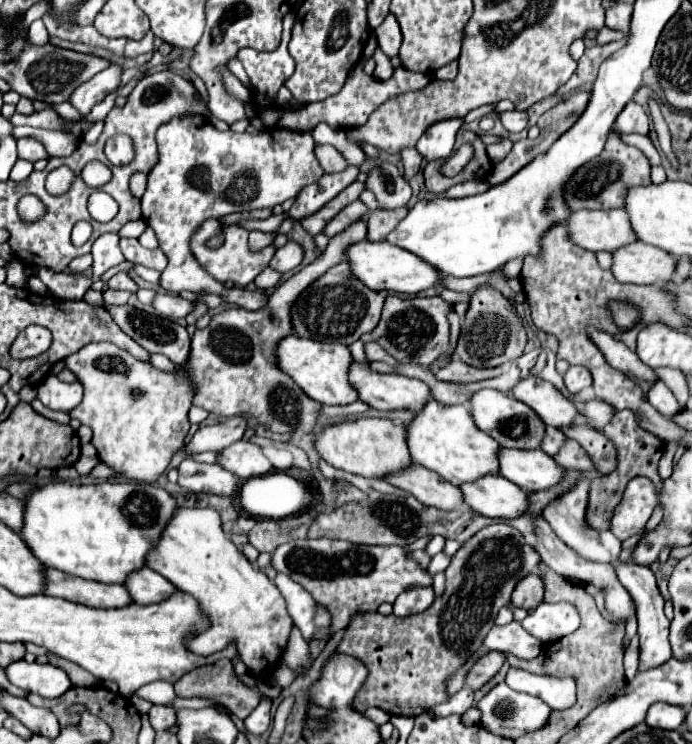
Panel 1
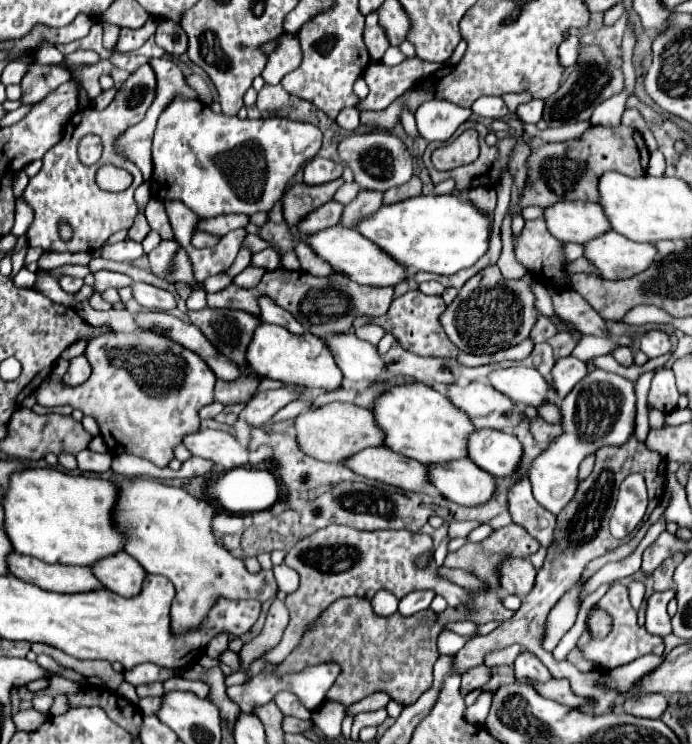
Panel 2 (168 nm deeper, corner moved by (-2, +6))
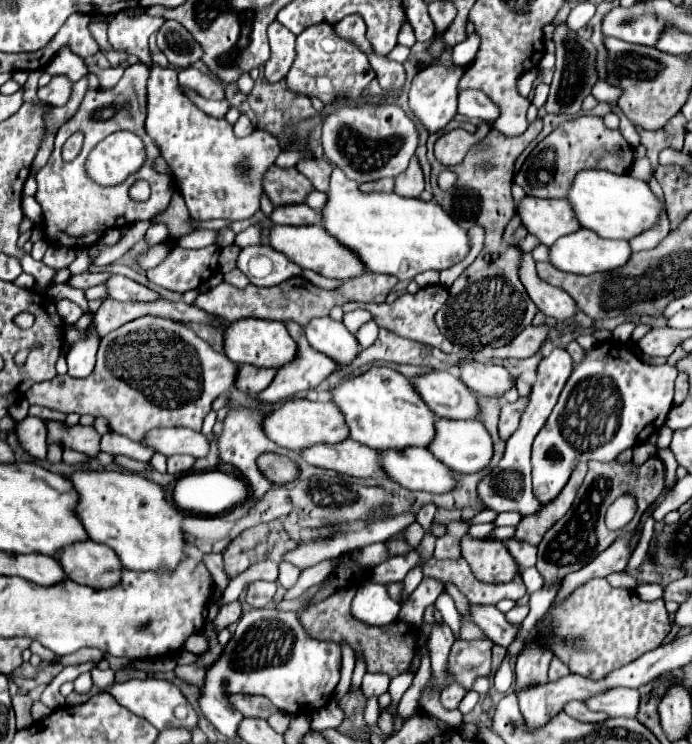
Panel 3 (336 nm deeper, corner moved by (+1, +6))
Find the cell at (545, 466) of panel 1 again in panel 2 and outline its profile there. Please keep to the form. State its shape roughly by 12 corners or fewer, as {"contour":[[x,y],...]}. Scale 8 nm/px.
{"contour":[[477,429],[467,457],[493,477],[515,473],[515,435]]}

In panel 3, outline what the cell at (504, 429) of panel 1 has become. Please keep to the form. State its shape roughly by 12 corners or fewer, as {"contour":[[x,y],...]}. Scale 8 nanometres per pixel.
{"contour":[[448,371],[412,379],[444,419],[478,419],[478,395]]}

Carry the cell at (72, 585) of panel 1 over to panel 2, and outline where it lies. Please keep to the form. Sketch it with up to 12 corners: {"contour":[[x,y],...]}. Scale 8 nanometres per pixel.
{"contour":[[21,553],[7,555],[17,579],[45,591],[101,589],[87,567],[47,565]]}

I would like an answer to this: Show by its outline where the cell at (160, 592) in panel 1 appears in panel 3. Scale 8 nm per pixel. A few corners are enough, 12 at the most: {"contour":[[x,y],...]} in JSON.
{"contour":[[94,541],[56,559],[68,579],[92,589],[118,585],[124,569]]}

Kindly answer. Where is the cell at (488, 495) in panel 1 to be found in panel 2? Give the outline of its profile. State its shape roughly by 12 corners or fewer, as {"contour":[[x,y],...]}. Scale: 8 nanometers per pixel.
{"contour":[[471,459],[427,465],[431,485],[449,501],[475,507],[495,479]]}

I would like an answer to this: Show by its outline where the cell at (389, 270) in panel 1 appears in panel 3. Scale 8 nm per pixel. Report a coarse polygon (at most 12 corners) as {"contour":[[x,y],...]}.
{"contour":[[320,225],[278,227],[270,245],[302,269],[346,281],[368,273]]}

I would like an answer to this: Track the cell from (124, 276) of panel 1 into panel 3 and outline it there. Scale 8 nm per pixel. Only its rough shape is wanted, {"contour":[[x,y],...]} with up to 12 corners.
{"contour":[[112,273],[72,275],[68,283],[78,289],[88,289],[108,281]]}

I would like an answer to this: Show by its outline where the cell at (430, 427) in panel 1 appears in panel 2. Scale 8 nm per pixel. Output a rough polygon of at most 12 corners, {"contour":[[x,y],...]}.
{"contour":[[417,381],[377,397],[383,445],[419,463],[467,457],[475,431]]}

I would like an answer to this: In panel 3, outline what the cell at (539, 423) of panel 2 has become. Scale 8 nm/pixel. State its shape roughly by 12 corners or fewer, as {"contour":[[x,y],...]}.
{"contour":[[528,399],[502,405],[498,431],[504,441],[518,429]]}

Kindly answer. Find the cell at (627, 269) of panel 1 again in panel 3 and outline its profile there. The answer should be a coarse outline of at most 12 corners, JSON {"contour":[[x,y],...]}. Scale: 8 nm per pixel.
{"contour":[[590,229],[560,237],[550,263],[592,275],[632,257],[628,241],[602,239]]}

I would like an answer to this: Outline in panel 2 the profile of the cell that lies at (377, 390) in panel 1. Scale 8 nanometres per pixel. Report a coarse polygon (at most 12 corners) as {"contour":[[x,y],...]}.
{"contour":[[355,333],[325,341],[345,379],[385,373],[377,347]]}

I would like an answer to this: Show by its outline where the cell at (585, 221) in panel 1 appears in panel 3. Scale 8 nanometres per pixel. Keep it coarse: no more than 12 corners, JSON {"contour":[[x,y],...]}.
{"contour":[[524,197],[516,213],[548,247],[582,229],[568,199]]}

